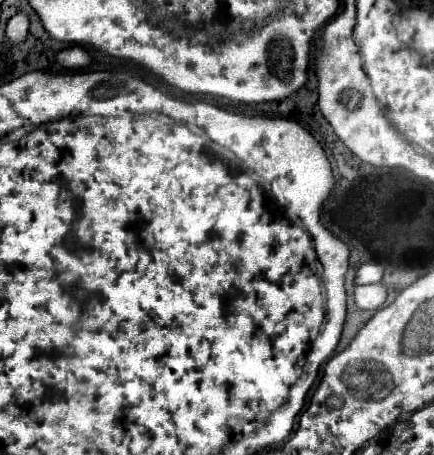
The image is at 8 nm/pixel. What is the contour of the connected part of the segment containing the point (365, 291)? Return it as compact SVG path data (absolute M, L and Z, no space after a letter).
M384 284L356 286L354 298L360 310L378 310L386 302L386 286Z

